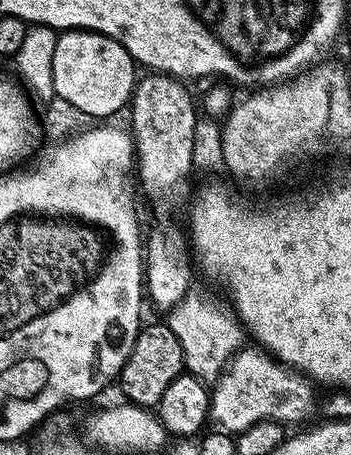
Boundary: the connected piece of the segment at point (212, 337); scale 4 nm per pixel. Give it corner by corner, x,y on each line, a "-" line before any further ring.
189,293
182,303
166,312
165,322
169,329
173,329
177,341
181,341
184,368
211,385
223,374
236,351
244,346
245,328
222,302
219,304
207,295
195,294

